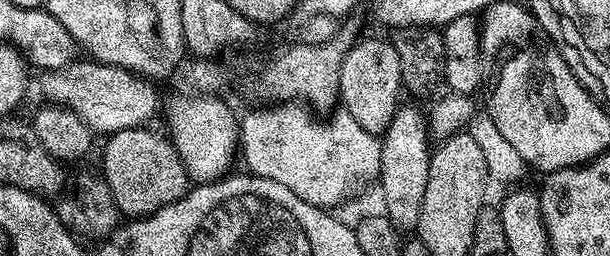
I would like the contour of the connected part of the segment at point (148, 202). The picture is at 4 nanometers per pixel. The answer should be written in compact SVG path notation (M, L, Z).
M111 132L105 138L107 141L98 149L96 180L104 187L108 203L112 203L114 212L123 222L142 221L145 217L151 217L156 211L160 211L168 203L172 203L172 199L178 196L178 178L169 158L153 136L118 132Z

